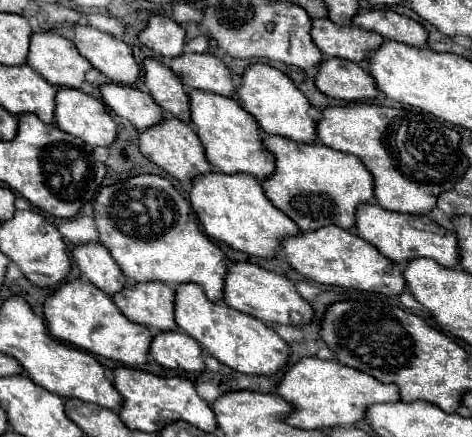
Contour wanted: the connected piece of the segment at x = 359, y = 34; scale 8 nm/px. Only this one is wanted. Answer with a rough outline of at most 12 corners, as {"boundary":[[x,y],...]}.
{"boundary":[[312,20],[326,56],[362,62],[382,36],[358,26]]}

